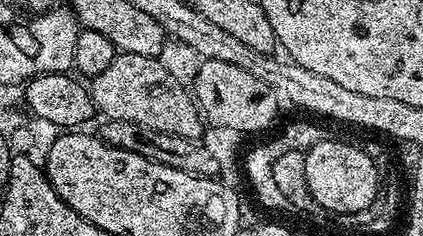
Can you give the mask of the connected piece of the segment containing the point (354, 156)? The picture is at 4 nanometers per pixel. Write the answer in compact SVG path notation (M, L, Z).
M329 138L304 153L305 182L317 209L332 212L336 216L354 215L366 210L380 189L380 176L359 143L347 144L344 140Z

